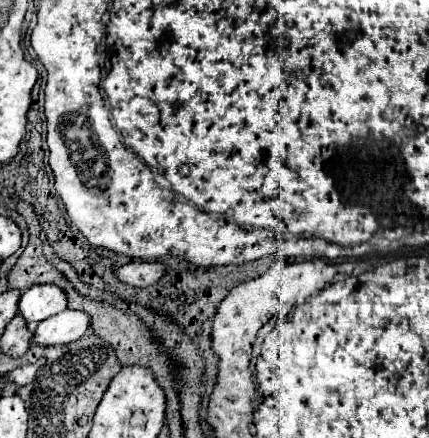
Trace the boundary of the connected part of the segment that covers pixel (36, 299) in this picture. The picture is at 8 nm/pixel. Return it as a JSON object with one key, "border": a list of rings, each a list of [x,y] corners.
{"border":[[[38,284],[22,292],[18,302],[18,314],[32,330],[38,322],[66,310],[66,294],[54,284]]]}

